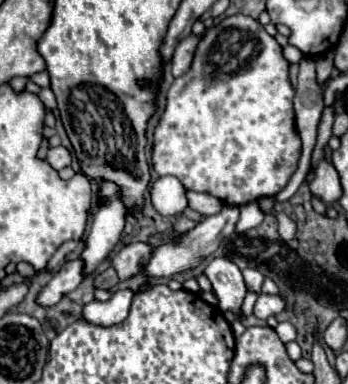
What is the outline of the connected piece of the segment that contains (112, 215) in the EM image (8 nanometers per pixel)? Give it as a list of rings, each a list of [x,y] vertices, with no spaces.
[[[103,183],[101,195],[111,197],[111,203],[97,207],[93,215],[93,223],[85,239],[85,249],[81,253],[85,261],[85,275],[93,273],[97,265],[113,251],[125,225],[125,207],[119,201],[117,187],[113,183]]]

